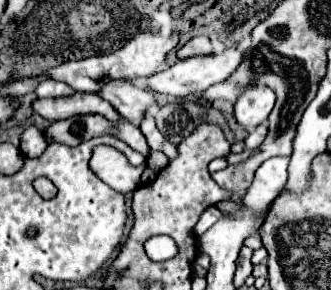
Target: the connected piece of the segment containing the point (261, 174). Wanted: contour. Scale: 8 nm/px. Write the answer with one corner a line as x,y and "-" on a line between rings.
290,156
275,157
275,160
268,160
266,164
262,164
254,175
250,191
242,201
252,209
268,209
266,205
270,205
274,197
278,197
280,189
288,179
289,161

